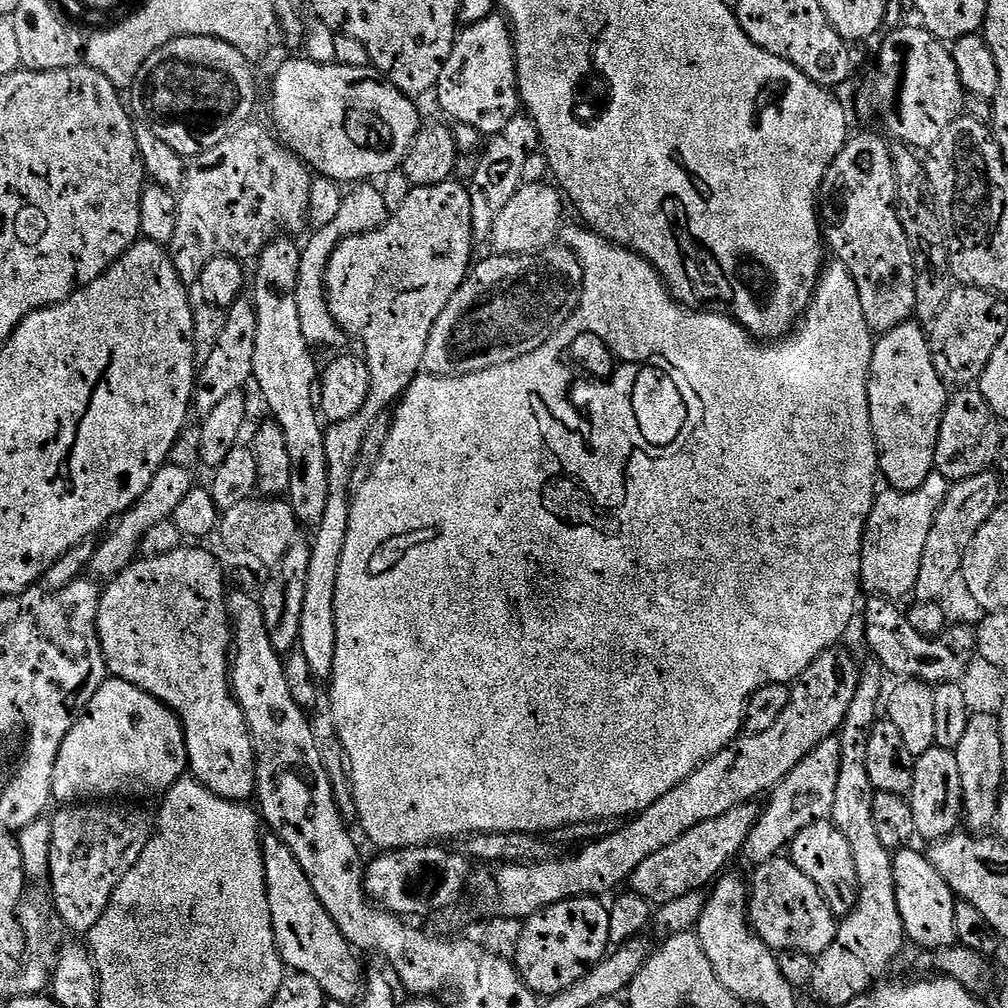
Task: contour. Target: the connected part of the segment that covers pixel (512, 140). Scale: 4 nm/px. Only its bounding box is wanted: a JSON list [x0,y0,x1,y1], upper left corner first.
[467,114,540,245]

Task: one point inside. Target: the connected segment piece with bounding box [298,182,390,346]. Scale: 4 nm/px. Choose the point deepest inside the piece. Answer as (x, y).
(365, 209)

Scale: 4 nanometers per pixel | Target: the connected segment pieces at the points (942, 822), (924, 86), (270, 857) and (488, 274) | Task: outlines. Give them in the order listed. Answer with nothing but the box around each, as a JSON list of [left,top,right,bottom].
[[910,748,964,842],[868,26,966,150],[262,834,366,1006],[423,247,584,376]]

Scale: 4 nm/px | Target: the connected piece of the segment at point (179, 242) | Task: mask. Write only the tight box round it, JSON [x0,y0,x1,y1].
[170,123,313,286]

